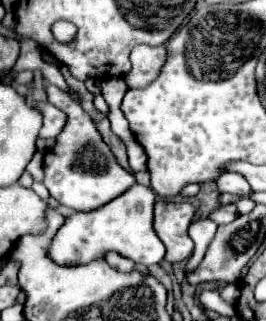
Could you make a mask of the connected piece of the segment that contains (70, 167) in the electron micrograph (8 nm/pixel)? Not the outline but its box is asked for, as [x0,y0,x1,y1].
[42,84,134,210]

